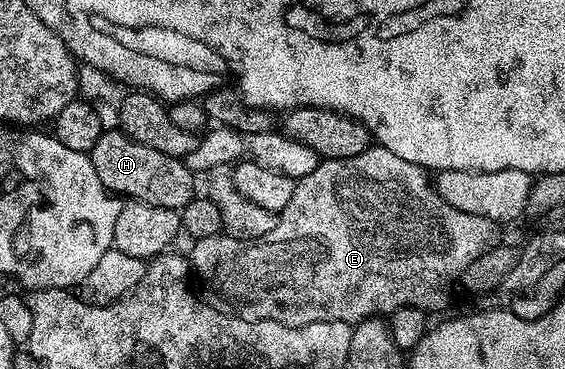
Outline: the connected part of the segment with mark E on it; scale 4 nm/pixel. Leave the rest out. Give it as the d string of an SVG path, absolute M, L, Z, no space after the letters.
M376 144L361 155L353 155L336 161L320 160L317 171L309 171L307 177L296 180L293 199L289 199L282 213L278 214L273 231L269 231L269 235L261 235L256 241L238 241L226 235L200 237L192 244L195 246L192 247L191 253L189 252L189 264L194 276L196 278L199 276L203 280L204 287L211 292L212 299L210 300L216 306L225 307L226 312L232 317L244 317L246 321L276 321L286 325L343 321L346 325L354 326L369 317L391 315L408 307L416 311L425 311L427 306L435 305L435 301L443 301L443 297L453 297L447 285L455 289L457 282L463 276L465 267L469 267L473 259L477 259L496 244L497 225L496 222L485 219L481 215L469 215L463 211L457 211L455 207L449 207L449 203L441 200L429 181L423 177L426 177L424 170L419 166L401 159L401 155L393 155L393 151L389 151L381 144Z

